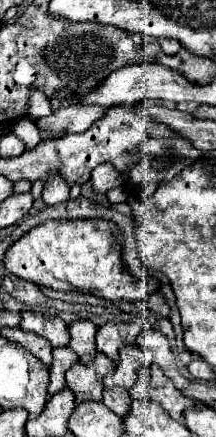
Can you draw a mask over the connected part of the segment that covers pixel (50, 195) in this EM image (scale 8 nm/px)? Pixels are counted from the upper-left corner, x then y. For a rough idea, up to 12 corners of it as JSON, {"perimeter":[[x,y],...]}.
{"perimeter":[[51,171],[43,189],[47,205],[69,199],[69,185],[59,173]]}

